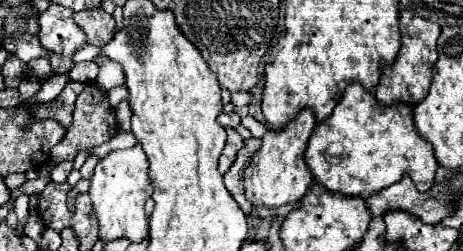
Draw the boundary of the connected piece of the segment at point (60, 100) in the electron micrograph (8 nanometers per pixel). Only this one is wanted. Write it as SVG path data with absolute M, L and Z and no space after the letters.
M68 81L62 93L48 101L48 103L34 103L30 107L30 117L32 121L42 121L42 119L54 119L58 121L64 129L70 127L72 123L72 111L74 111L74 101L78 93L82 91L82 83L72 83Z

